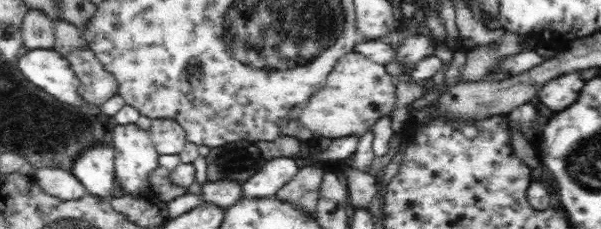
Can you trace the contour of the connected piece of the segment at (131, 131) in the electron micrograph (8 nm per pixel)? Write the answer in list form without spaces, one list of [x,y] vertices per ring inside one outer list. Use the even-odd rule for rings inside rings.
[[[136,123],[116,124],[112,130],[111,142],[115,152],[114,175],[116,175],[116,186],[121,189],[119,195],[140,195],[140,197],[150,195],[150,200],[158,199],[158,196],[150,191],[150,174],[160,166],[158,163],[160,154],[155,149],[151,134]]]

